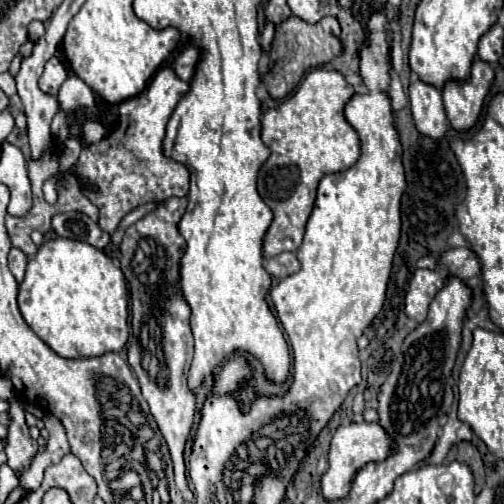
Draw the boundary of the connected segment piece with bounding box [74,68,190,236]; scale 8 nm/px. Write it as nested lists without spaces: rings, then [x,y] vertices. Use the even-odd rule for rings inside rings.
[[[162,68],[142,94],[118,106],[118,128],[104,136],[100,142],[82,150],[78,164],[74,166],[80,180],[80,188],[86,198],[98,206],[98,226],[110,236],[120,226],[126,212],[136,208],[138,204],[154,202],[158,206],[170,196],[188,194],[190,174],[186,166],[162,154],[166,122],[174,112],[178,100],[182,98],[182,92],[186,90],[188,82],[182,82],[174,74],[174,70]]]

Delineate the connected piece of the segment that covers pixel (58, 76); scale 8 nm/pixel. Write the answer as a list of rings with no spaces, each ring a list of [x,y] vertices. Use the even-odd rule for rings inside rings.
[[[52,56],[48,62],[46,62],[46,68],[44,68],[44,74],[40,76],[40,90],[50,94],[50,96],[58,96],[58,90],[60,86],[64,84],[64,80],[68,78],[64,66],[60,64],[60,60],[56,56]]]

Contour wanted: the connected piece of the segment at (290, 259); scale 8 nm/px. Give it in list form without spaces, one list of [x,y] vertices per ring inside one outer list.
[[[282,252],[282,254],[272,256],[272,258],[266,260],[268,274],[274,276],[274,278],[280,278],[280,280],[298,272],[298,266],[300,266],[300,262],[298,262],[294,252]]]

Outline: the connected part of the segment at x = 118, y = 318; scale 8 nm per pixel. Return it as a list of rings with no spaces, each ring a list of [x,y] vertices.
[[[68,238],[44,242],[36,256],[28,260],[24,282],[20,284],[18,306],[26,324],[62,358],[94,358],[106,352],[120,352],[128,342],[128,288],[122,270],[102,250]]]

